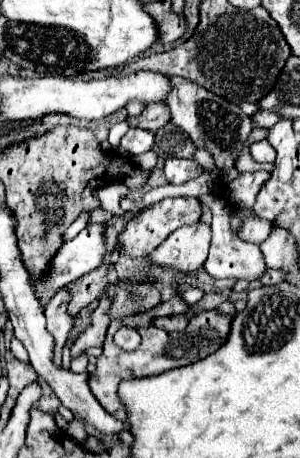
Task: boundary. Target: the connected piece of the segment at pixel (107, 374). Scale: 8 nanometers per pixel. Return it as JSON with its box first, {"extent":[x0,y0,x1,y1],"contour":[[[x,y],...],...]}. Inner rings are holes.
{"extent":[88,295,232,421],"contour":[[[176,295],[170,301],[164,301],[152,313],[140,313],[140,315],[134,315],[134,317],[124,319],[122,323],[116,323],[116,321],[110,323],[108,335],[106,335],[106,341],[104,341],[104,353],[98,357],[96,371],[88,379],[88,385],[90,385],[92,395],[98,399],[98,403],[110,415],[114,415],[120,421],[126,421],[126,411],[124,411],[124,407],[122,407],[122,403],[118,399],[118,393],[116,393],[118,391],[118,383],[122,379],[158,375],[158,373],[164,373],[164,371],[170,371],[170,369],[176,369],[176,367],[184,367],[184,365],[196,363],[198,359],[206,359],[208,355],[212,355],[214,351],[218,351],[224,345],[224,341],[226,341],[226,337],[230,333],[232,319],[228,315],[218,313],[216,309],[204,309],[204,311],[200,311],[196,317],[190,319],[188,327],[182,333],[168,333],[168,331],[158,329],[154,325],[154,319],[158,319],[158,317],[182,315],[182,313],[188,313],[188,311],[190,311],[190,305],[186,305],[184,299]],[[120,325],[122,327],[136,327],[136,331],[140,333],[142,341],[140,341],[140,347],[136,351],[124,351],[124,349],[120,349],[114,343],[114,333],[118,331]]]}

